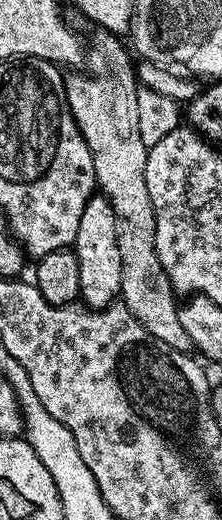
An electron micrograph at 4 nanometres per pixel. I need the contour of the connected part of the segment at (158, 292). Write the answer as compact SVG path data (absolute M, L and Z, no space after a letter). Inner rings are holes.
M96 31L95 36L95 60L99 63L99 69L95 76L82 76L82 71L75 70L66 77L67 104L71 108L73 118L89 146L89 154L93 158L93 170L98 191L107 197L112 204L113 214L116 215L117 246L121 254L121 302L165 346L169 346L178 352L190 353L192 344L188 334L185 334L178 318L180 305L175 302L177 293L171 287L169 278L161 266L161 258L157 258L157 246L155 245L155 207L149 198L149 186L145 186L145 162L147 161L148 146L141 142L141 131L138 125L137 96L140 85L137 83L137 72L133 67L133 56L125 47L118 35Z

